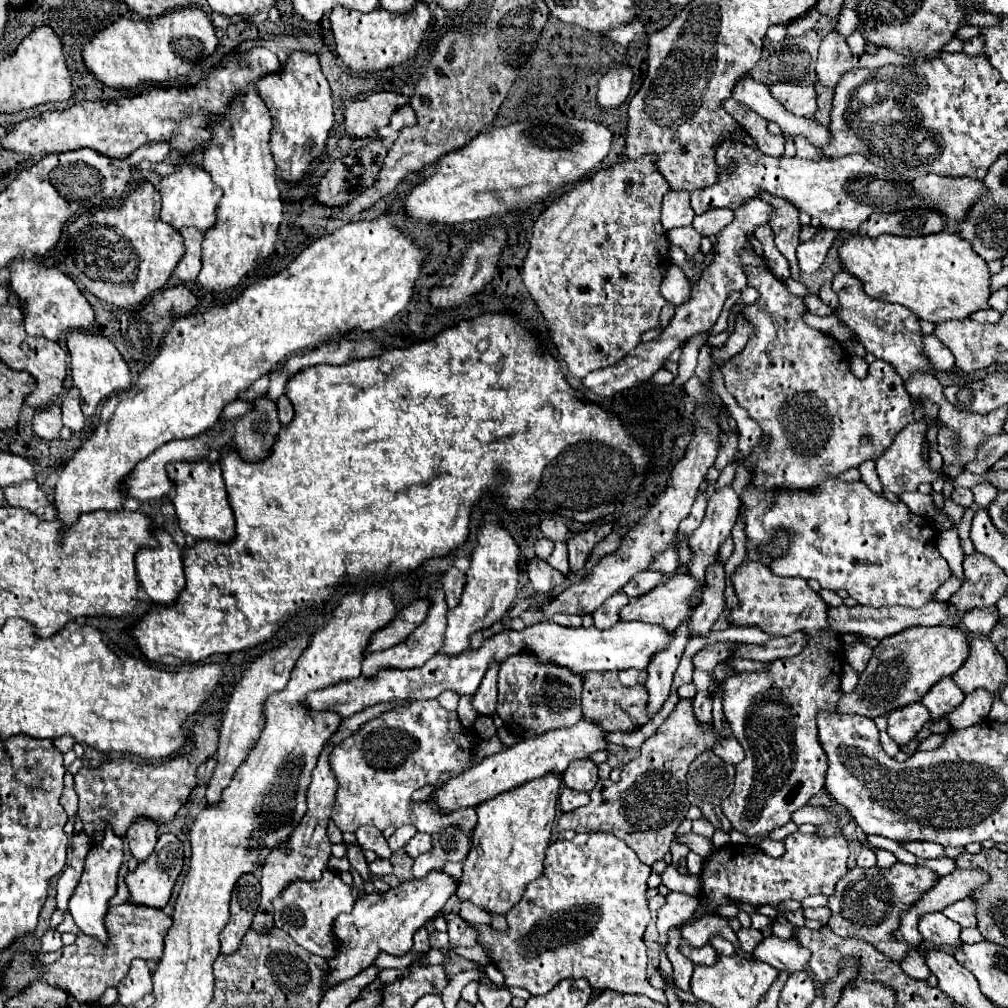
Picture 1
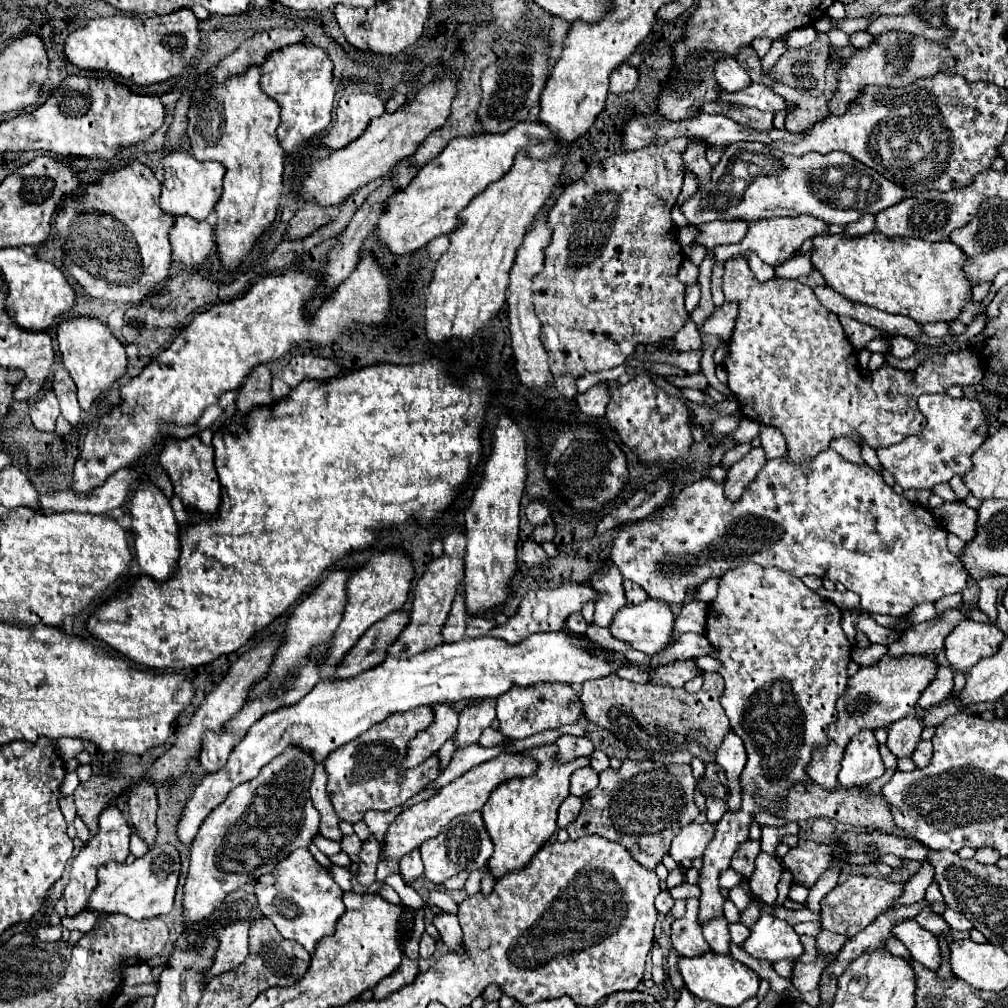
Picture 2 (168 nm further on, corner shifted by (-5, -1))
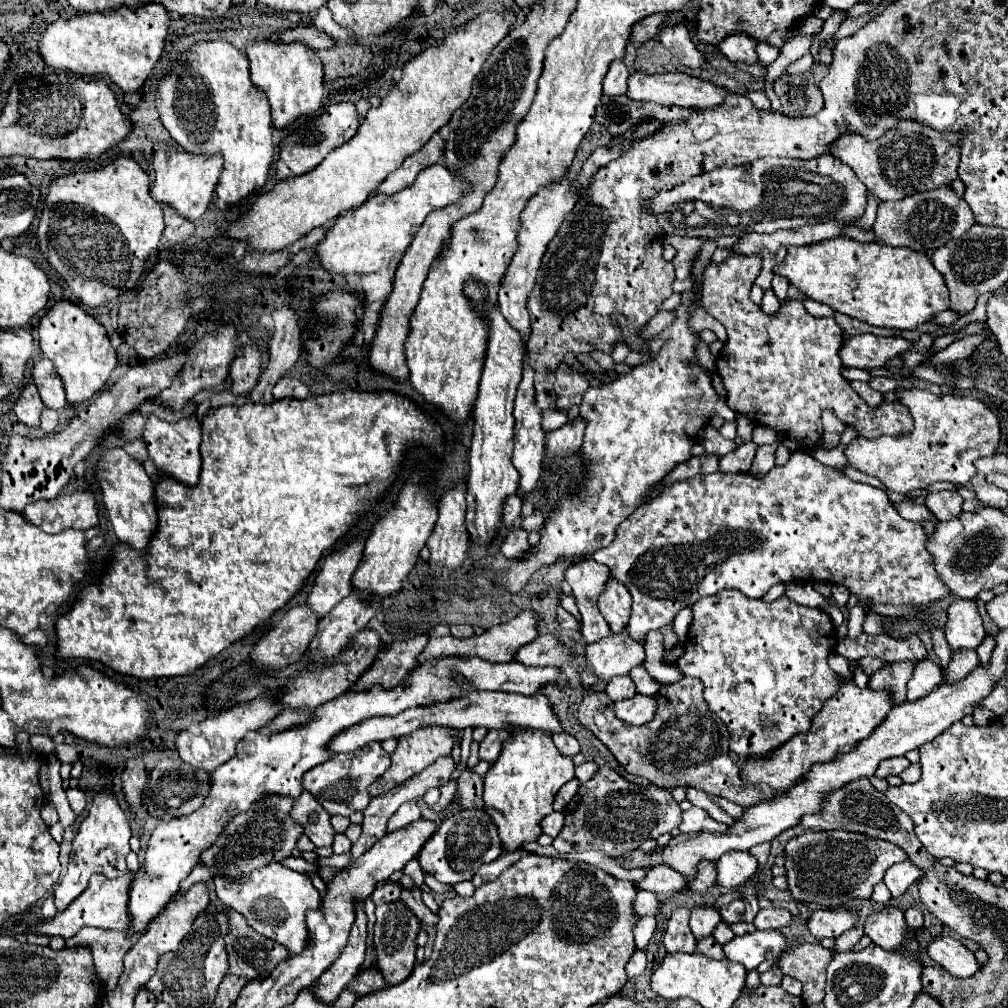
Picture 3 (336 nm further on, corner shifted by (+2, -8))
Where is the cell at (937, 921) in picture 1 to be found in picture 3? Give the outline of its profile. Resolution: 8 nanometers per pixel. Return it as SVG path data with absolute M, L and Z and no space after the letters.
M909 908L905 912L905 920L911 930L919 930L923 926L923 912L919 908Z

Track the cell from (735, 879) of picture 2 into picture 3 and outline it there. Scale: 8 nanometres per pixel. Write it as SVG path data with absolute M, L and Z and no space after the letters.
M769 908L769 910L759 910L755 916L753 924L757 930L769 930L769 928L785 928L793 922L793 916L785 908Z

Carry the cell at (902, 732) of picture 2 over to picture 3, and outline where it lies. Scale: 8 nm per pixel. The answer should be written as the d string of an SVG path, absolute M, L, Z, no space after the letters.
M905 756L887 758L887 760L883 760L883 762L879 764L875 776L879 776L879 778L887 778L889 774L901 774L909 764L911 764L911 762L909 762Z

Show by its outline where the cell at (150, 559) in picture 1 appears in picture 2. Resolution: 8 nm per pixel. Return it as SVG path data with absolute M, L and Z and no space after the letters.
M152 481L140 483L134 491L134 497L130 499L128 513L132 517L130 531L134 535L134 551L142 571L156 581L166 581L178 567L180 557L180 543L178 543L180 531L168 497Z

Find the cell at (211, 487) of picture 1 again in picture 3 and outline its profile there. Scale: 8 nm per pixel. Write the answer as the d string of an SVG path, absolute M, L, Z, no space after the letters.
M155 416L147 420L147 426L143 430L143 440L147 444L149 458L155 462L159 472L165 472L167 476L179 480L185 486L195 486L199 484L199 472L201 472L201 454L199 454L199 444L201 444L201 426L195 420L195 416L181 420L179 424L167 424Z

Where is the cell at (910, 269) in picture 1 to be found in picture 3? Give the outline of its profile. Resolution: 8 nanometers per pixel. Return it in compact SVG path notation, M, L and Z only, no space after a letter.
M837 236L809 246L793 246L783 264L775 268L775 274L789 278L805 296L871 326L915 330L917 324L931 322L937 312L949 308L945 278L937 272L927 254L883 246L879 242L859 242Z

